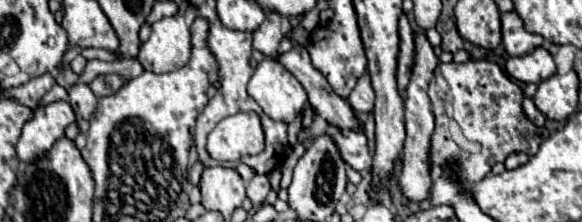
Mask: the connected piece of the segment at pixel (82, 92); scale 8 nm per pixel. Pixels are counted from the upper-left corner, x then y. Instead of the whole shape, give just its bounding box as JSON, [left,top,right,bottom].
[69,84,97,118]

